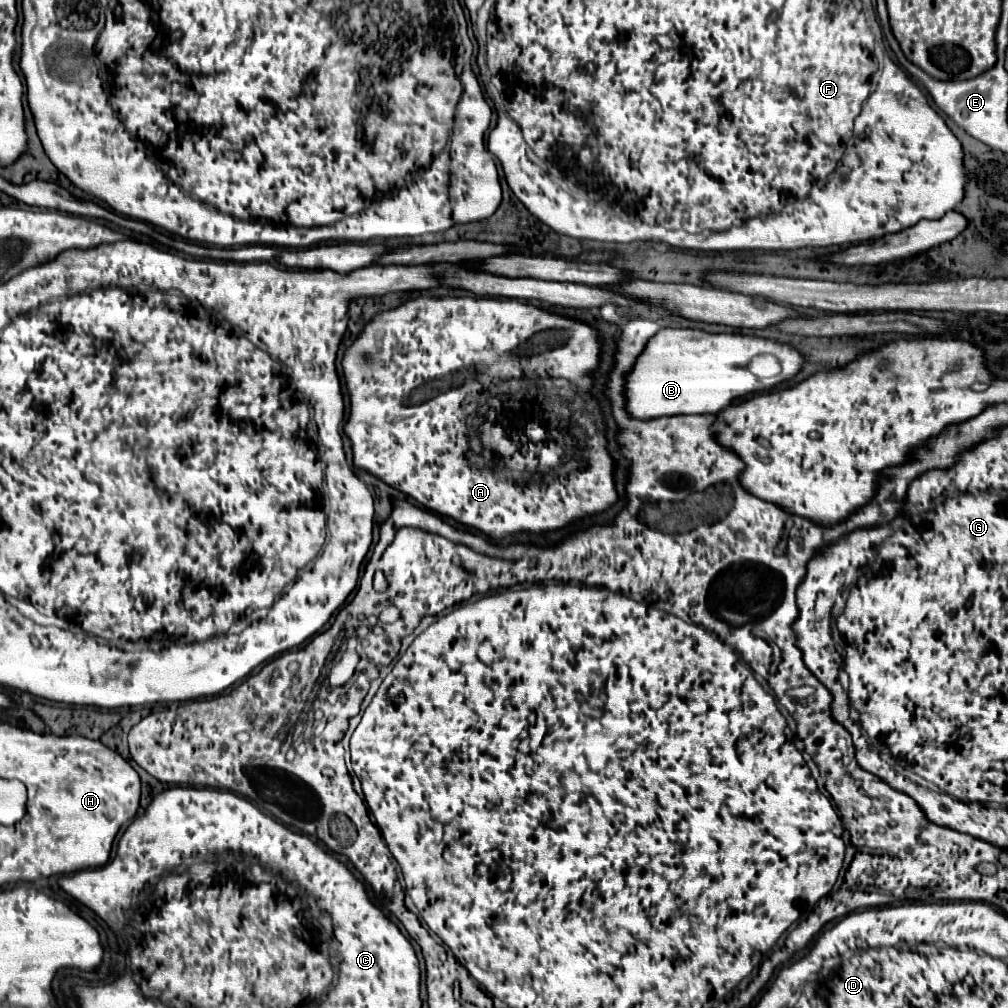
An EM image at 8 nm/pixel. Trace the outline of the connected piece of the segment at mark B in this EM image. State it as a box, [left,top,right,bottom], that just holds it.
[627,328,805,418]

